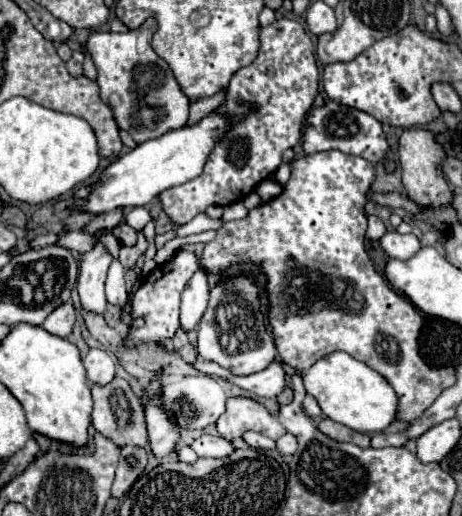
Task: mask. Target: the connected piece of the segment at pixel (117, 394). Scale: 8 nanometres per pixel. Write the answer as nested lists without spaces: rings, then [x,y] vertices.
[[[113,378],[107,386],[93,386],[93,426],[99,434],[115,442],[119,448],[123,446],[147,446],[147,430],[145,430],[145,416],[143,404],[139,396],[133,394],[129,384],[123,378]]]

